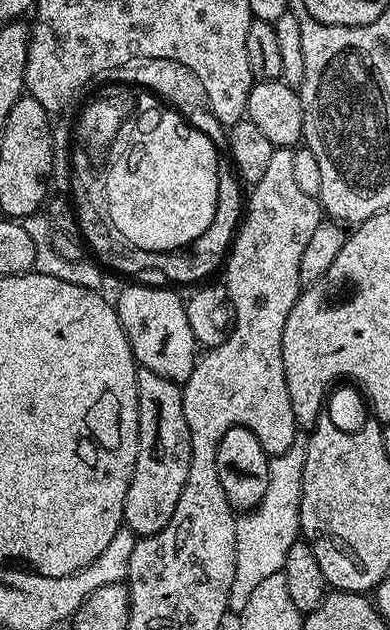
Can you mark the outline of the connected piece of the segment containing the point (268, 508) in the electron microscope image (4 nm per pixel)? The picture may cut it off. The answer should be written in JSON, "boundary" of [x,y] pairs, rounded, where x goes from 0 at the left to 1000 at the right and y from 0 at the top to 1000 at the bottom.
{"boundary":[[[759,690],[751,708],[726,711],[718,724],[697,722],[690,740],[690,771],[679,790],[656,806],[626,811],[603,829],[603,916],[582,951],[585,967],[610,975],[628,968],[628,956],[649,944],[649,935],[679,917],[726,906],[741,867],[769,856],[767,805],[782,752],[782,721],[792,690]]]}

